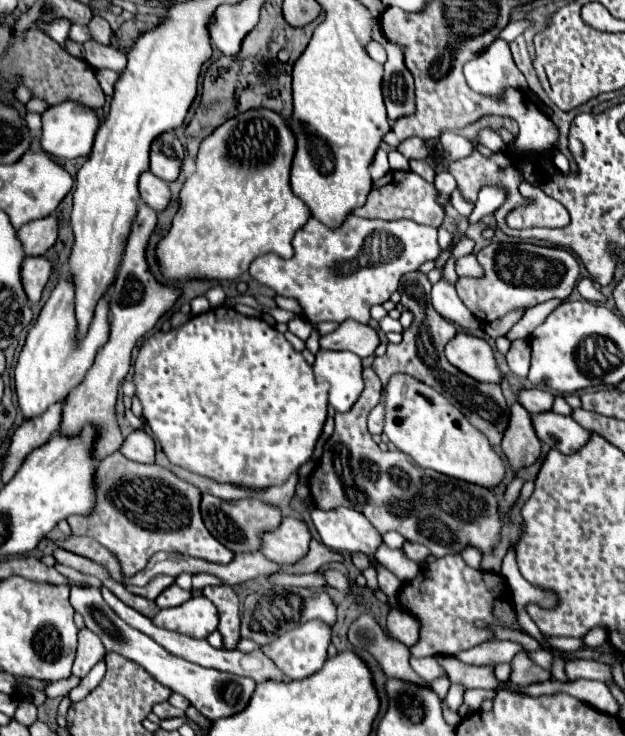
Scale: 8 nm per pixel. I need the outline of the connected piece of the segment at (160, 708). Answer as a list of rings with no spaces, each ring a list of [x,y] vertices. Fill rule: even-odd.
[[[160,702],[160,704],[154,704],[152,712],[154,712],[154,714],[156,714],[160,720],[164,720],[164,718],[174,718],[174,716],[184,716],[184,712],[182,712],[182,710],[178,710],[178,708],[170,706],[168,702]]]

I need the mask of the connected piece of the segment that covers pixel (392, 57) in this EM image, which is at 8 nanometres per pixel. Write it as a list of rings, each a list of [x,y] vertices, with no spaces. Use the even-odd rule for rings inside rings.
[[[376,26],[372,40],[382,42],[388,52],[388,60],[384,64],[384,84],[382,84],[388,118],[394,122],[402,116],[412,116],[416,112],[414,80],[408,68],[404,66],[402,48],[386,40],[386,36],[380,32],[380,26]]]

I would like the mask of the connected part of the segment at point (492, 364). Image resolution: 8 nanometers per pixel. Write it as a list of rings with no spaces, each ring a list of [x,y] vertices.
[[[458,332],[446,344],[446,358],[450,360],[450,364],[460,368],[464,374],[480,382],[500,382],[502,380],[492,348],[482,338],[470,336],[466,332]]]

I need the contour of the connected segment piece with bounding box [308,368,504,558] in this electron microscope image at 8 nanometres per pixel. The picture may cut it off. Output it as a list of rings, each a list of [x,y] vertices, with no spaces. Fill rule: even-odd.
[[[364,368],[364,384],[366,388],[358,402],[348,412],[336,414],[336,430],[324,446],[318,468],[310,474],[308,486],[316,506],[320,510],[338,506],[354,508],[362,512],[380,534],[396,530],[406,540],[424,544],[436,558],[458,554],[468,546],[492,552],[500,544],[504,526],[494,490],[420,468],[400,450],[382,452],[366,428],[370,410],[380,402],[382,382],[372,368]]]

